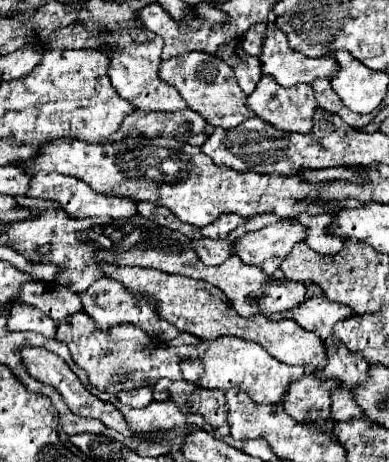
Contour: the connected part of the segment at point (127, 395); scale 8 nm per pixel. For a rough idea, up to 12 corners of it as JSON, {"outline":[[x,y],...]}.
{"outline":[[153,386],[121,390],[117,398],[131,408],[153,400]]}

